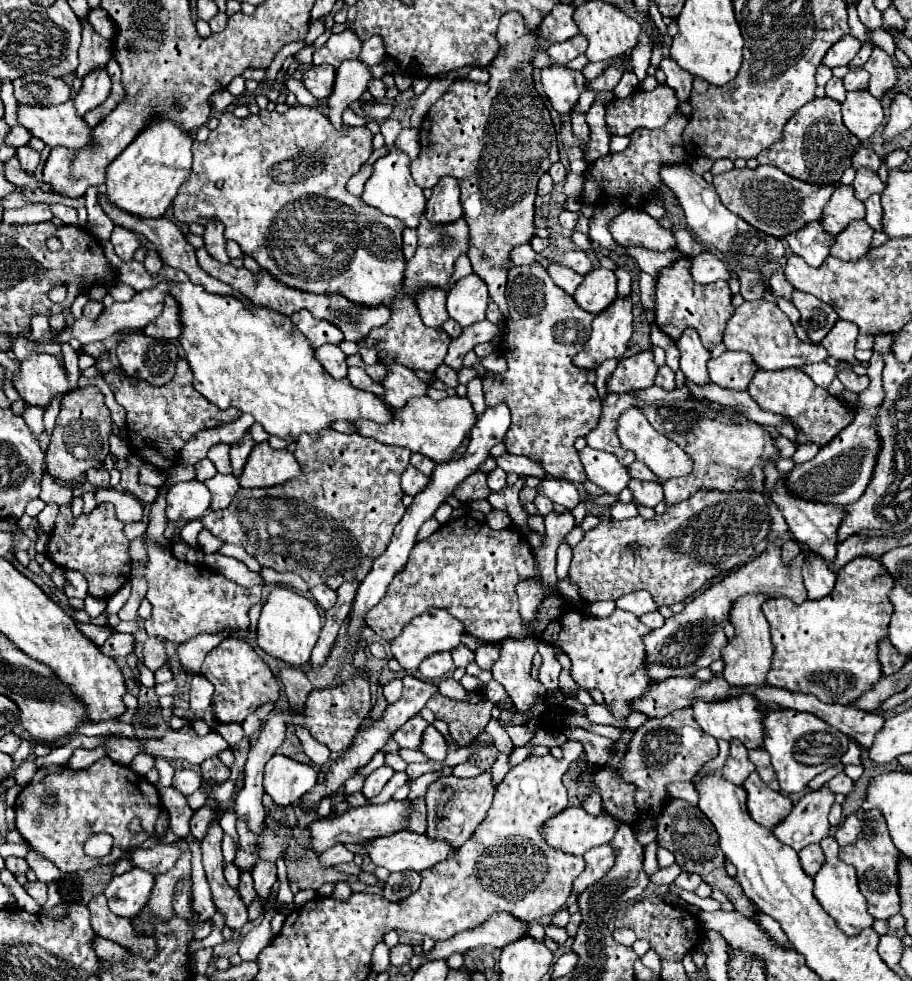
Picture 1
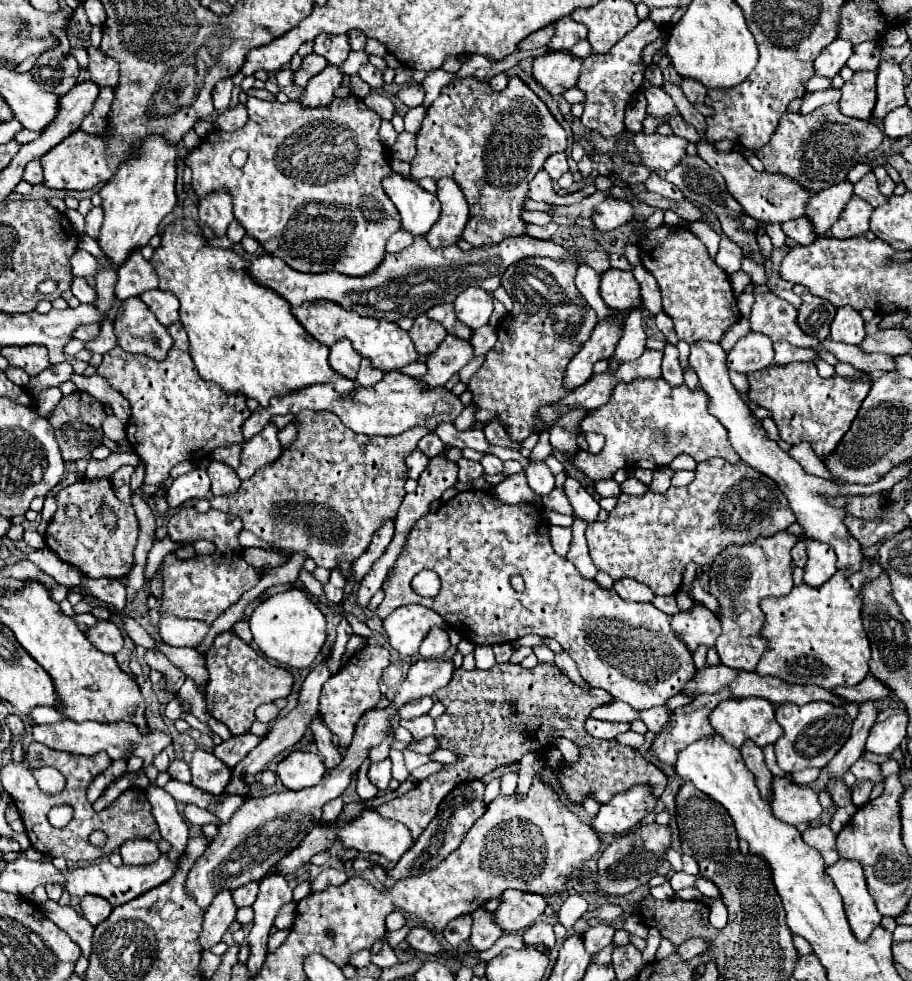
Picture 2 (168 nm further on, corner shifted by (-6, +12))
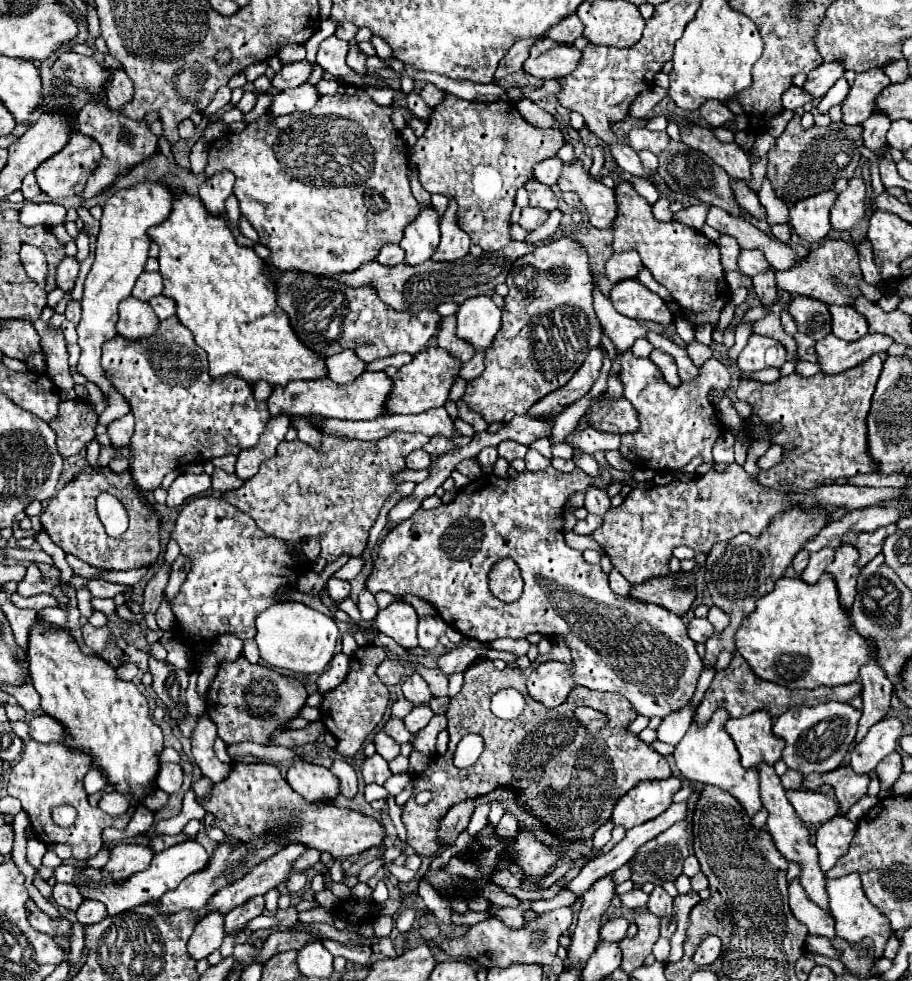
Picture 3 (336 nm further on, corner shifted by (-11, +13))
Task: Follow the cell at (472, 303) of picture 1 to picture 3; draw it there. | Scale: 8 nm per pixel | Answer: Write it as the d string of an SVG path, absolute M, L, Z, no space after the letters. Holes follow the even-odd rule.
M489 296L465 300L457 310L457 338L469 342L475 352L485 352L501 328L501 310Z

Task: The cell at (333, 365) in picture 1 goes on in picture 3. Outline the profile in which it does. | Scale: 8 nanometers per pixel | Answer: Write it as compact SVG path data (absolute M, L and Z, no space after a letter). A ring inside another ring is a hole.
M343 350L335 356L329 356L325 360L325 366L327 366L327 376L339 384L353 382L367 368L367 364L363 360L359 360L351 350Z

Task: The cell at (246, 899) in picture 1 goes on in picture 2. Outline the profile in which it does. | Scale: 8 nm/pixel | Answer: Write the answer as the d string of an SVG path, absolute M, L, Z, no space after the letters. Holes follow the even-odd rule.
M250 881L242 887L238 887L234 891L234 903L238 907L246 907L246 905L252 905L256 901L256 895L258 895L258 883L256 881Z

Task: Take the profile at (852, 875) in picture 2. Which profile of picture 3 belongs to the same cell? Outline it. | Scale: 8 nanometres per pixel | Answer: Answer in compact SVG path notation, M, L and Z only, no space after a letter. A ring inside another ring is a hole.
M847 874L847 876L837 878L837 880L827 880L827 894L829 894L831 914L835 918L835 932L839 934L839 938L843 936L851 944L857 944L865 938L871 938L875 958L881 958L883 950L885 950L885 944L891 936L891 926L889 926L887 918L883 918L883 914L879 914L879 908L875 908L867 900L867 896L863 894L859 874Z

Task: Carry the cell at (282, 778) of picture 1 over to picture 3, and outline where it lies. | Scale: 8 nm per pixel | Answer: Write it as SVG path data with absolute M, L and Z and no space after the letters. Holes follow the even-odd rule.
M303 760L295 762L287 772L287 782L301 794L307 802L333 804L339 796L339 778L335 778L327 768L317 764L307 764Z

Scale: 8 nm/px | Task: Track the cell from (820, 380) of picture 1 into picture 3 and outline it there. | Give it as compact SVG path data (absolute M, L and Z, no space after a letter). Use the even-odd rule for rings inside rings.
M761 370L751 374L739 374L739 380L759 380L759 382L773 382L779 378L779 370Z

